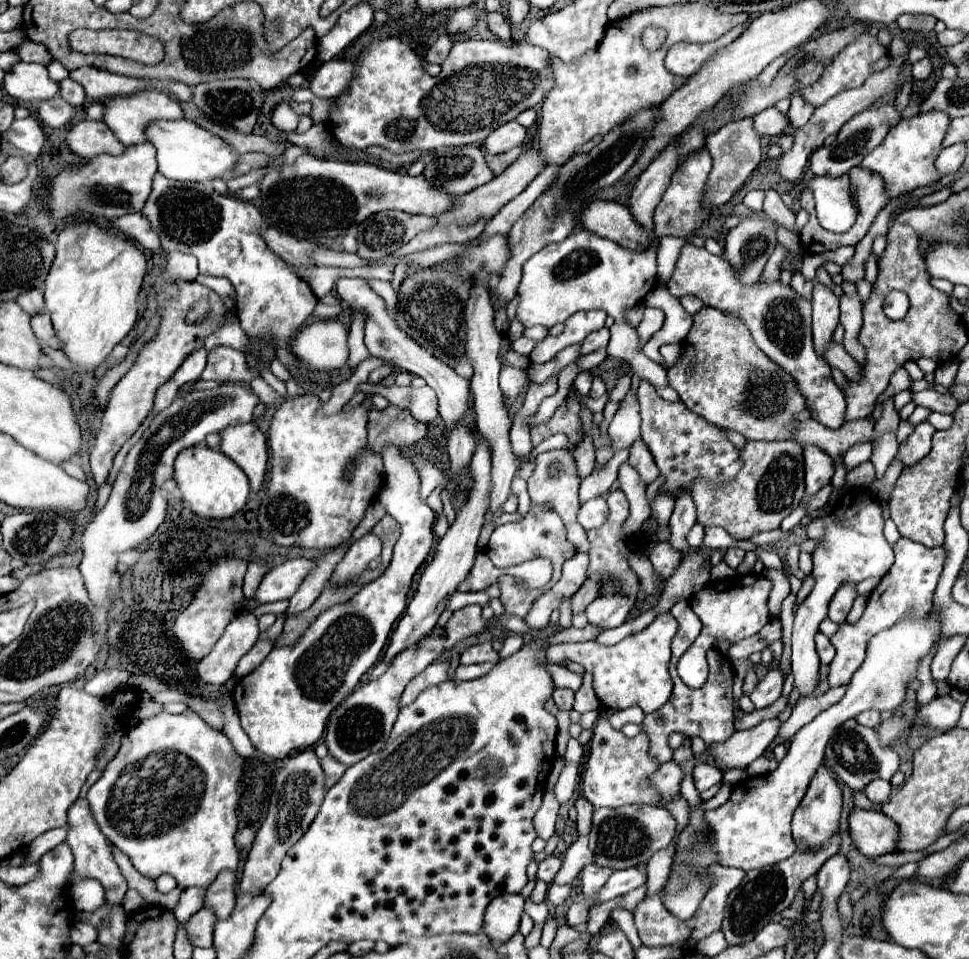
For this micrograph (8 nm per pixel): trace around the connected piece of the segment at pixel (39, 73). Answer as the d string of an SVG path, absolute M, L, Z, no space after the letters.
M22 60L6 72L2 86L12 98L24 102L48 100L58 94L58 84L48 78L44 64L28 64Z

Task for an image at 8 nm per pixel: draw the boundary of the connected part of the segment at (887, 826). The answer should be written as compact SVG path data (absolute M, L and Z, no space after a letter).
M856 808L850 814L850 836L864 856L882 856L898 850L900 828L882 812Z

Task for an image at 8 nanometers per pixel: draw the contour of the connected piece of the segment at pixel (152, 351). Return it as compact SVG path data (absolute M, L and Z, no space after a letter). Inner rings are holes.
M180 282L180 296L176 300L162 298L160 306L162 306L162 312L160 312L162 320L160 320L158 334L156 334L156 338L152 342L148 342L142 348L142 352L138 354L138 358L136 358L134 366L130 368L130 372L114 386L114 392L112 392L112 396L108 400L106 410L104 410L102 428L100 428L98 436L96 436L96 444L90 450L90 470L92 470L94 484L98 488L104 486L116 452L138 430L142 420L150 414L150 410L154 406L156 390L164 382L168 382L168 378L176 372L176 368L184 362L184 358L194 348L202 348L204 346L204 338L208 334L212 334L218 326L222 326L222 322L224 322L224 306L222 306L220 298L212 290L208 290L206 286L200 286L196 282ZM202 298L206 298L210 302L210 312L206 314L206 318L202 322L194 322L194 324L186 322L188 312Z

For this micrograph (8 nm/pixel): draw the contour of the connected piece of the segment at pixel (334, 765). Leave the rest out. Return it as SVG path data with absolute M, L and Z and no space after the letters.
M330 754L322 760L322 768L324 768L324 774L326 774L326 788L334 786L338 782L338 778L342 778L342 774L346 772L346 764L334 760Z

